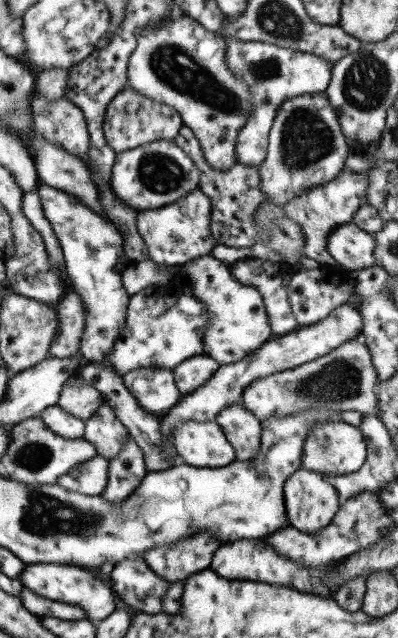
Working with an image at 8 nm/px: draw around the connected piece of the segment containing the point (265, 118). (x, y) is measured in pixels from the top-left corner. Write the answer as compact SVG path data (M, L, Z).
M223 36L223 38L227 41L227 54L225 54L227 66L233 71L235 77L241 79L241 81L245 81L245 84L249 87L249 93L253 95L253 108L251 108L253 112L251 112L247 124L239 132L236 139L237 144L235 144L235 153L237 153L237 160L241 165L253 165L257 167L265 160L268 153L268 139L276 110L281 104L293 97L305 93L320 93L325 91L331 80L332 68L323 57L319 57L316 54L281 48L276 44L269 44L269 42L241 42L235 38L227 38L227 36Z

